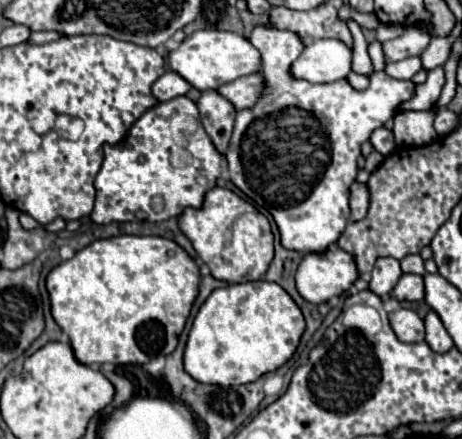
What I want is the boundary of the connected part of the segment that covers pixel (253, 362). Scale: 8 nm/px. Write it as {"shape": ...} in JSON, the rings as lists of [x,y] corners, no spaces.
{"shape":[[[258,279],[214,289],[192,321],[184,347],[184,371],[200,383],[220,387],[252,383],[294,355],[304,327],[298,305],[276,283]]]}

